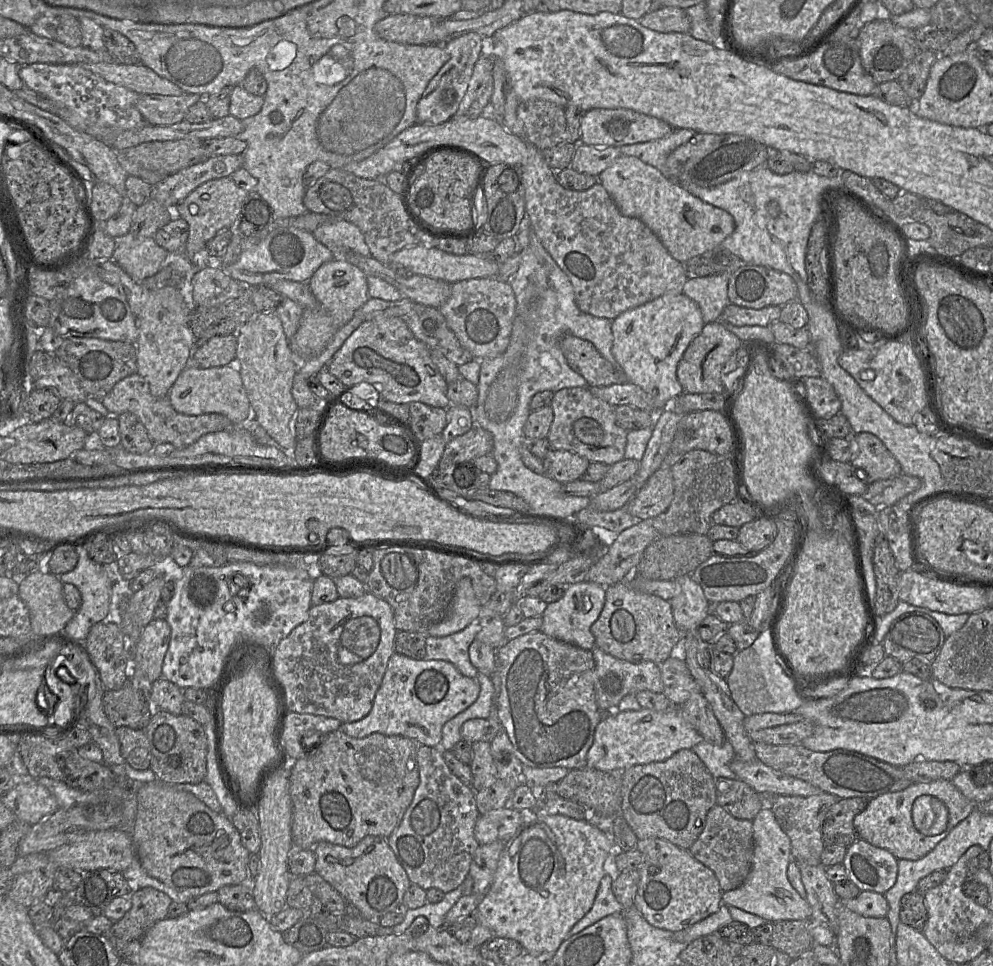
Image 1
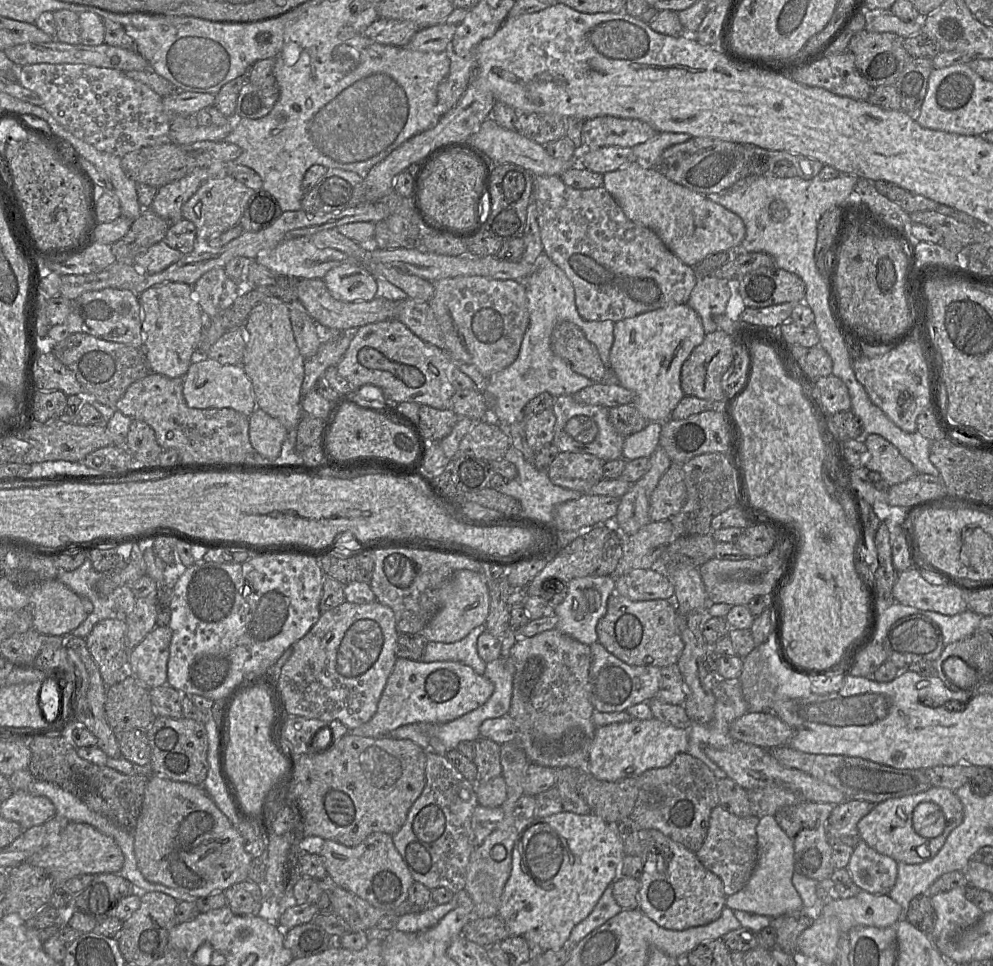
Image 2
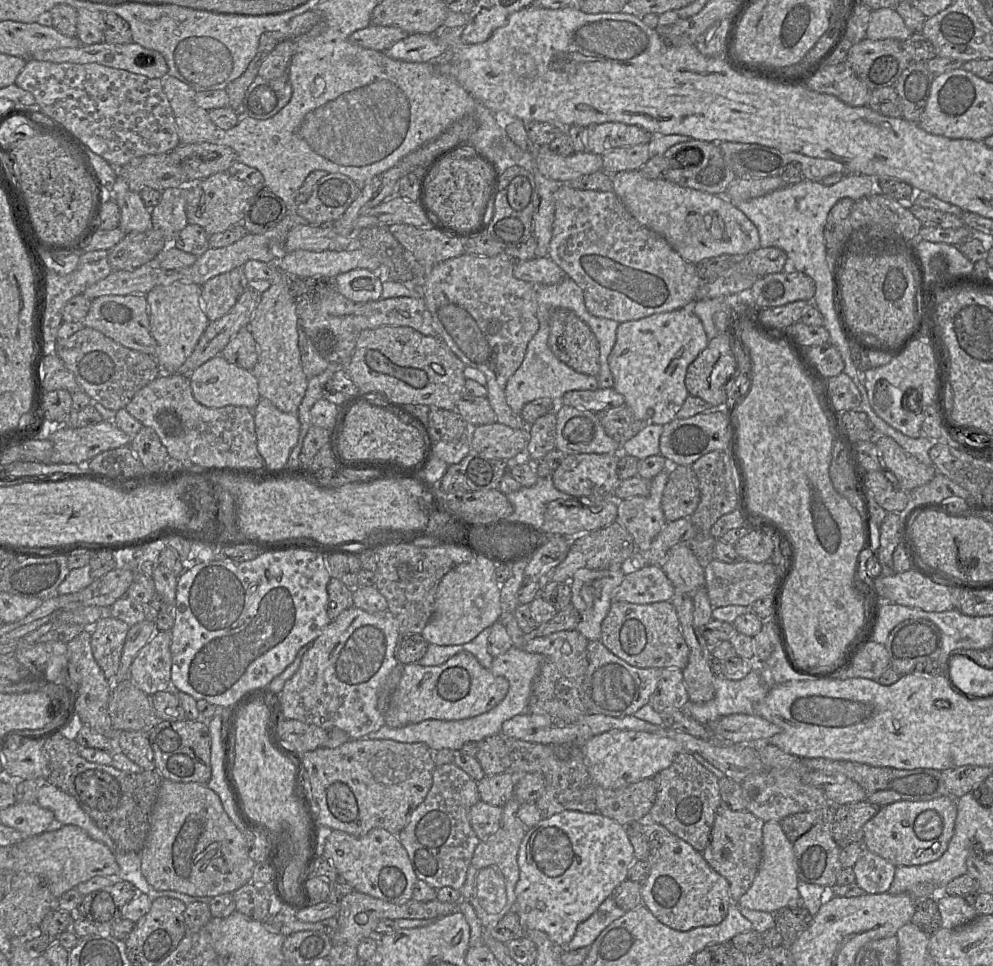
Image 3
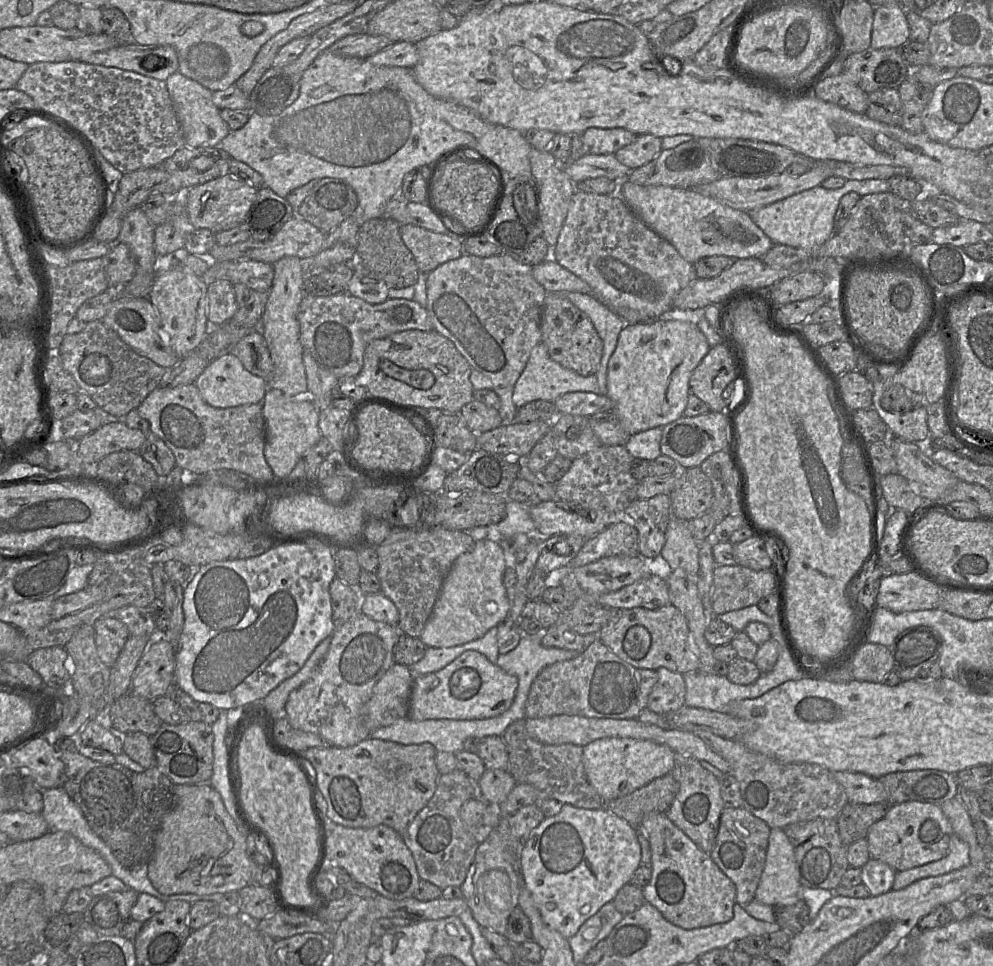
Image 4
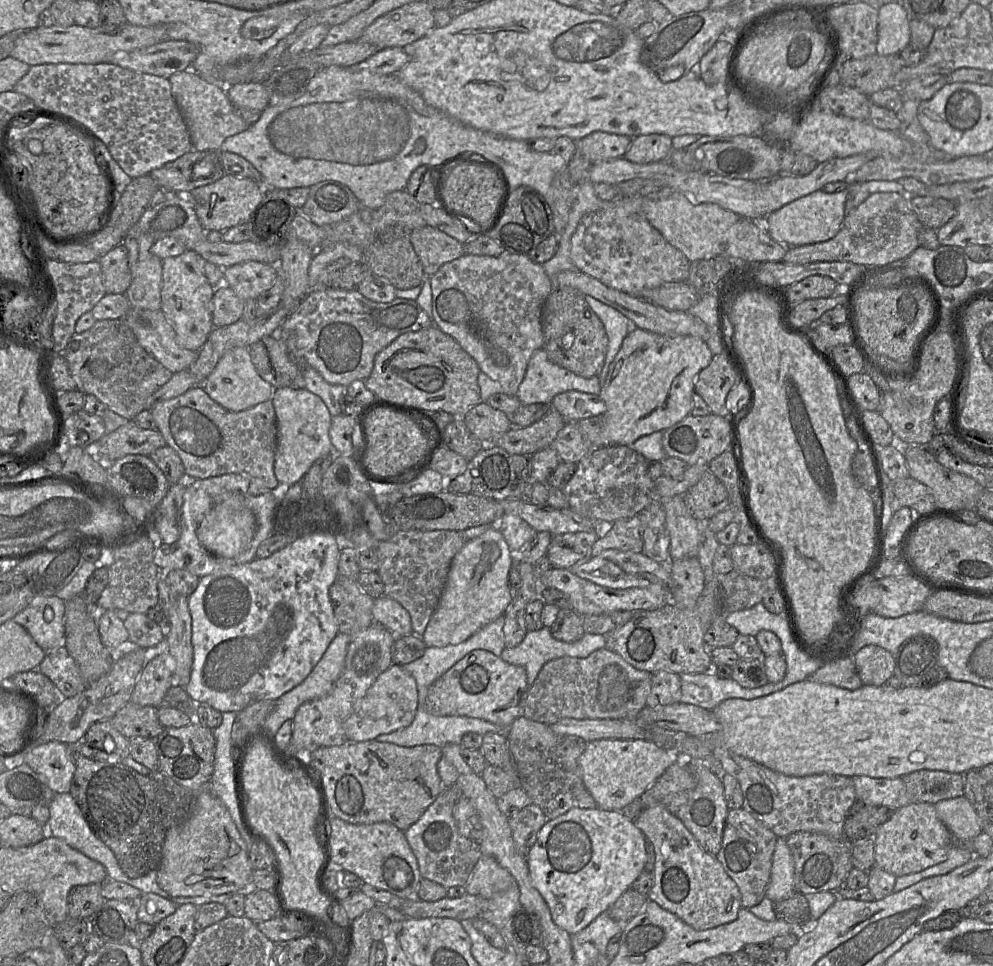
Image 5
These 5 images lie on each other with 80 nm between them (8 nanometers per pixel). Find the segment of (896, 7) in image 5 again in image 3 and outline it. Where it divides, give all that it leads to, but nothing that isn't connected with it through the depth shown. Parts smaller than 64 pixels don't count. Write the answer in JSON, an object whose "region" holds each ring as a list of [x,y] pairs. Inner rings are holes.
{"region":[[[882,8],[872,11],[866,38],[873,41],[894,39],[902,43],[912,34],[895,8]]]}

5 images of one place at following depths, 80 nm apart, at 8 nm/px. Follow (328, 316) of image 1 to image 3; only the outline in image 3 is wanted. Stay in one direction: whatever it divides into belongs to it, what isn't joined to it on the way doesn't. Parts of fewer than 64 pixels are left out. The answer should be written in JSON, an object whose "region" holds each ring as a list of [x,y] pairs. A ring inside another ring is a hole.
{"region":[[[355,269],[337,275],[338,291],[353,302],[369,302],[381,299],[382,280],[378,273],[368,269]]]}

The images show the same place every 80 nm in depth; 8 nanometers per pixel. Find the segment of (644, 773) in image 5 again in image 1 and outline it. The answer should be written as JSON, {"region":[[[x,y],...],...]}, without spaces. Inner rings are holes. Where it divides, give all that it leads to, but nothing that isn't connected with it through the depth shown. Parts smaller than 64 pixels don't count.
{"region":[[[680,707],[668,712],[657,712],[641,708],[637,711],[614,710],[606,715],[597,725],[593,744],[587,753],[588,766],[602,772],[619,772],[635,765],[661,762],[681,749],[692,749],[703,737],[683,717]]]}

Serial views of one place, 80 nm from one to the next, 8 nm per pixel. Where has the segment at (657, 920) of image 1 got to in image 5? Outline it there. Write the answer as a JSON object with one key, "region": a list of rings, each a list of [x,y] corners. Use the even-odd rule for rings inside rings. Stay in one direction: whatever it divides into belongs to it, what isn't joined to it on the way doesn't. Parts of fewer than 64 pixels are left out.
{"region":[[[663,805],[651,806],[643,810],[634,820],[655,850],[654,884],[648,900],[656,902],[663,909],[675,914],[696,930],[706,930],[730,923],[737,919],[742,908],[742,896],[735,881],[726,873],[716,856],[706,852],[683,822]]]}

